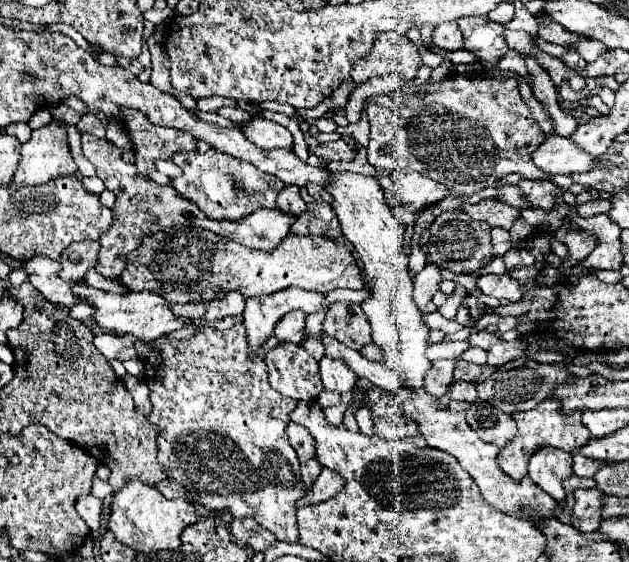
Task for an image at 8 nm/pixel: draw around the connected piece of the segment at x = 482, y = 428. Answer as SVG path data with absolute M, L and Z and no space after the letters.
M480 399L470 403L466 421L480 435L480 439L484 439L486 443L494 443L496 447L504 447L516 433L516 423L508 413L492 409L490 403L484 403Z

